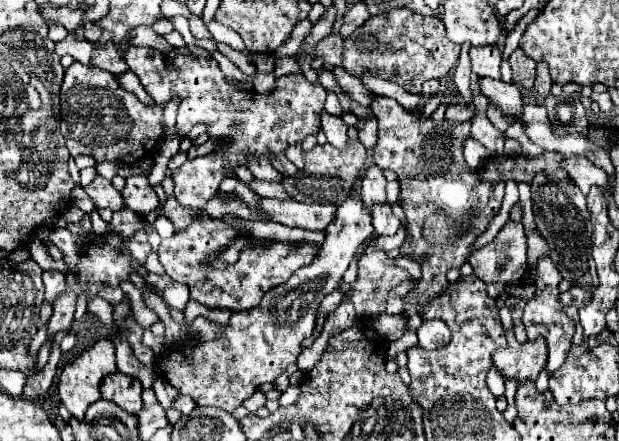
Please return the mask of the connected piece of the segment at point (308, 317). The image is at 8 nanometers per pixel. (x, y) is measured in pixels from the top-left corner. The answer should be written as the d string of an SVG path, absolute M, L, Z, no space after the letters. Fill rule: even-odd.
M354 188L338 206L334 222L326 228L326 240L320 248L322 254L318 254L318 262L296 270L282 286L274 286L270 294L264 294L256 308L242 314L242 320L238 320L238 312L234 312L218 340L198 342L196 346L192 342L184 342L170 354L160 356L160 374L178 388L180 394L194 398L196 406L216 406L226 412L242 406L254 390L258 390L264 382L274 382L282 372L286 372L288 364L296 362L302 350L302 340L310 338L314 332L314 320L322 298L340 284L340 278L360 244L364 244L372 232L372 214Z

